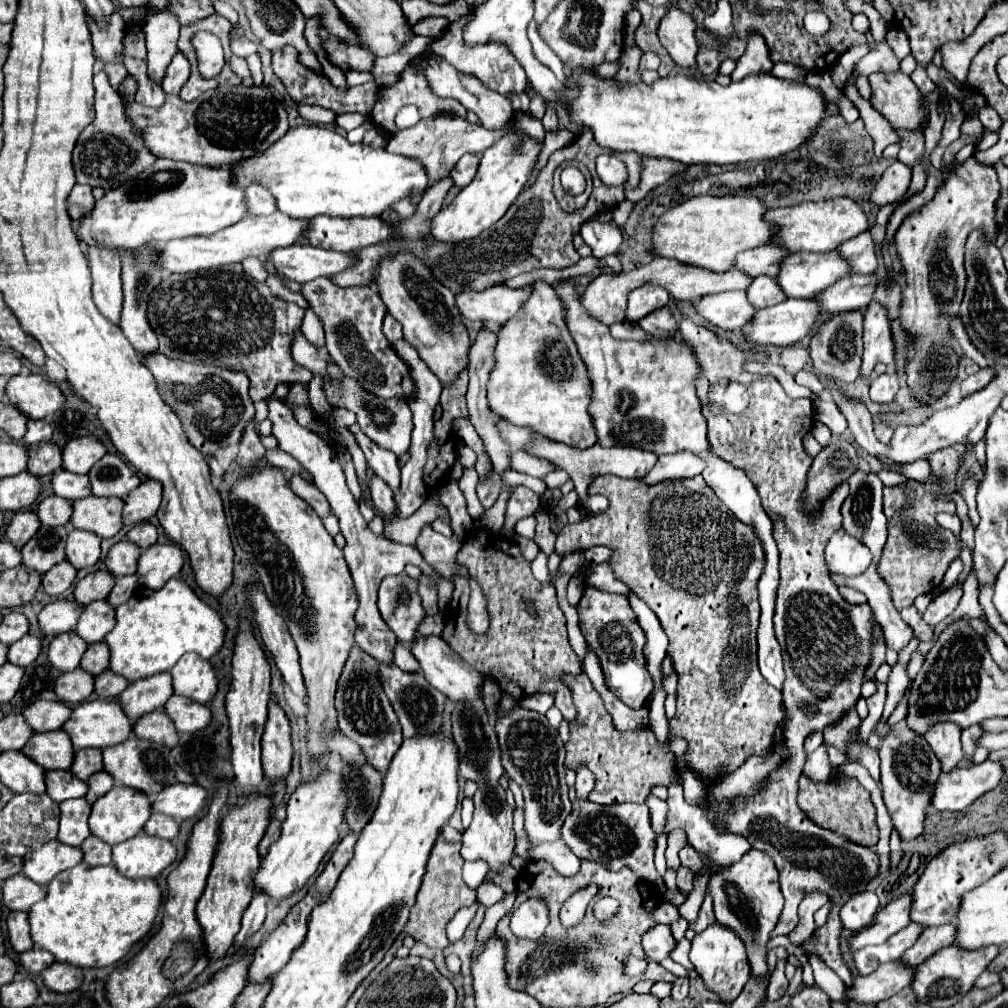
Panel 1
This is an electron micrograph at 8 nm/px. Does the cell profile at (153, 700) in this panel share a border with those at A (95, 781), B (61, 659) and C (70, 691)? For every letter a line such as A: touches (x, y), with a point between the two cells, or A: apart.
A: apart
B: apart
C: apart

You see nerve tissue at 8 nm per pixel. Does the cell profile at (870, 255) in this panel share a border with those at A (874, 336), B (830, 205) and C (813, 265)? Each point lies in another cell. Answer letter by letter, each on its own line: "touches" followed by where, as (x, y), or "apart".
A: apart
B: touches (852, 238)
C: touches (846, 258)

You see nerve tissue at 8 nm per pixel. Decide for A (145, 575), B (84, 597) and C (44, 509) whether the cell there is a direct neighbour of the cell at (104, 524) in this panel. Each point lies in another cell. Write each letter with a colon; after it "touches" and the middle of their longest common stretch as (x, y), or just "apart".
A: apart
B: apart
C: touches (70, 514)

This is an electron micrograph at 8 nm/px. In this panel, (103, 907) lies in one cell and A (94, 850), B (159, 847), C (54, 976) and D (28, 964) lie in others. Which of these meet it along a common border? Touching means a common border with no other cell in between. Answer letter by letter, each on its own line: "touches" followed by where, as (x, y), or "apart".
A: touches (96, 865)
B: touches (129, 878)
C: touches (69, 964)
D: touches (45, 950)

